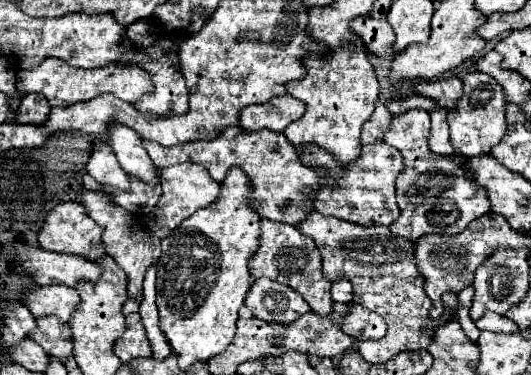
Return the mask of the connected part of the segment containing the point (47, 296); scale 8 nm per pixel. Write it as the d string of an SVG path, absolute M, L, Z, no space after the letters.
M50 285L50 287L34 287L24 295L28 309L34 317L54 315L60 321L68 321L72 313L78 309L80 295L76 289L66 285Z

